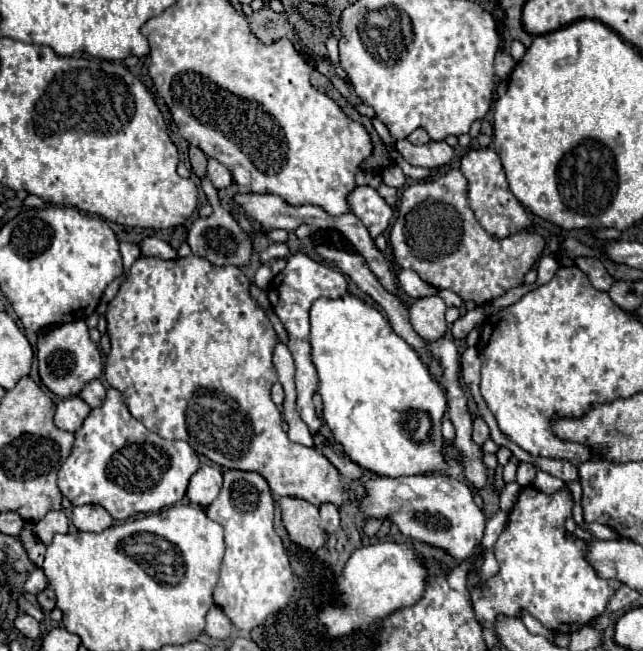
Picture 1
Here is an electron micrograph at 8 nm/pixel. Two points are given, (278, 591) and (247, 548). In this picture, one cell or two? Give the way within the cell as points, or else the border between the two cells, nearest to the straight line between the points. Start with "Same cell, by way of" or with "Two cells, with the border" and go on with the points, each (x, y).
Same cell, by way of (269, 563)

